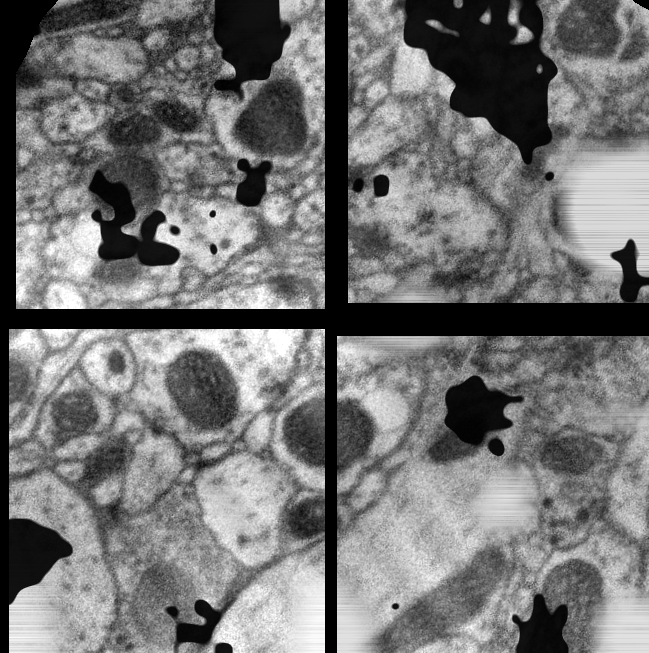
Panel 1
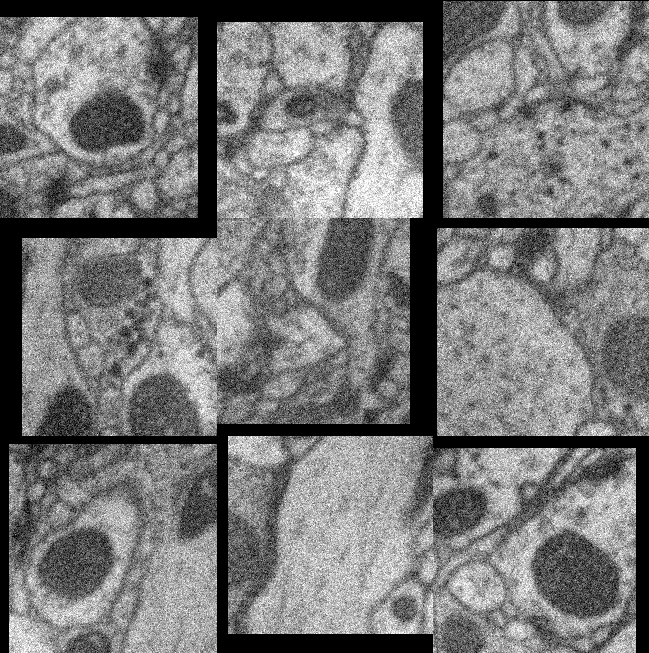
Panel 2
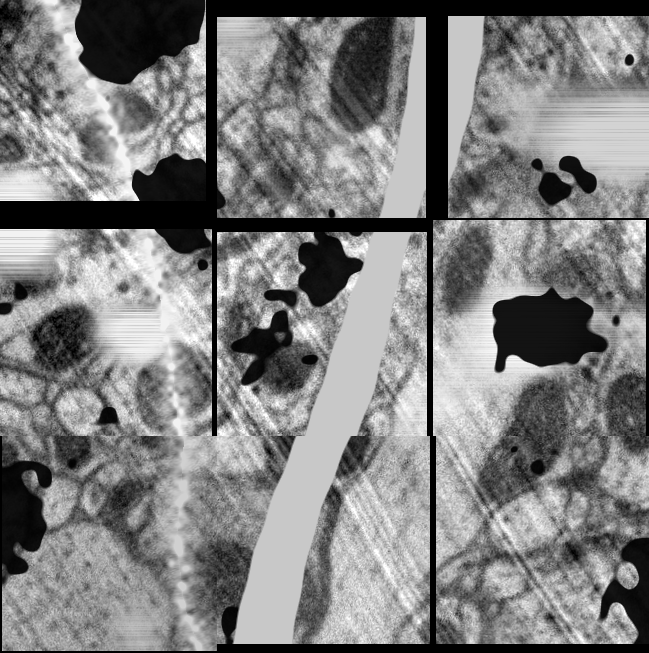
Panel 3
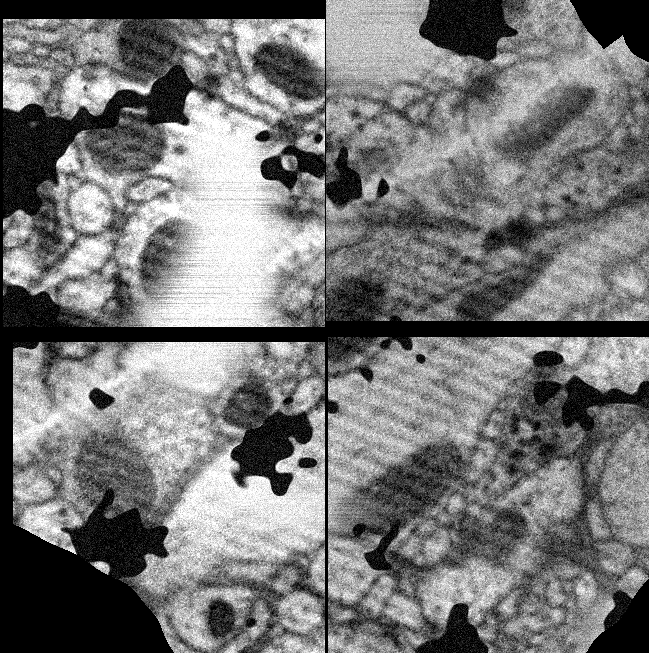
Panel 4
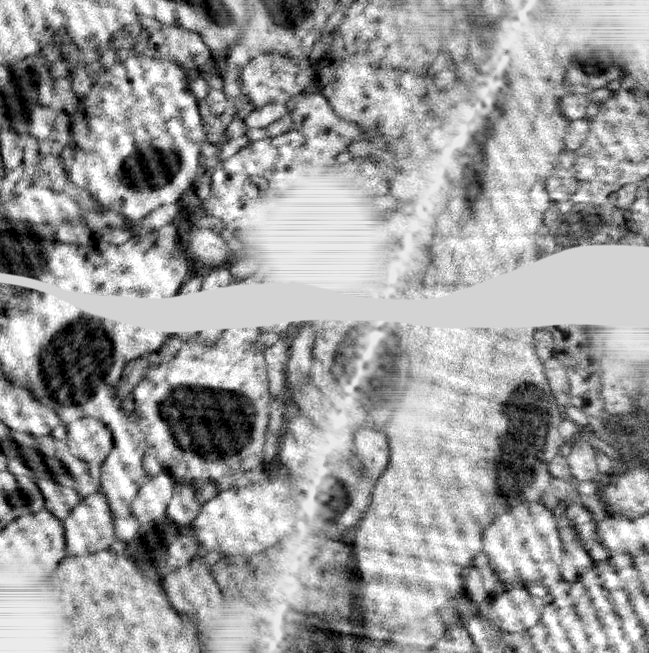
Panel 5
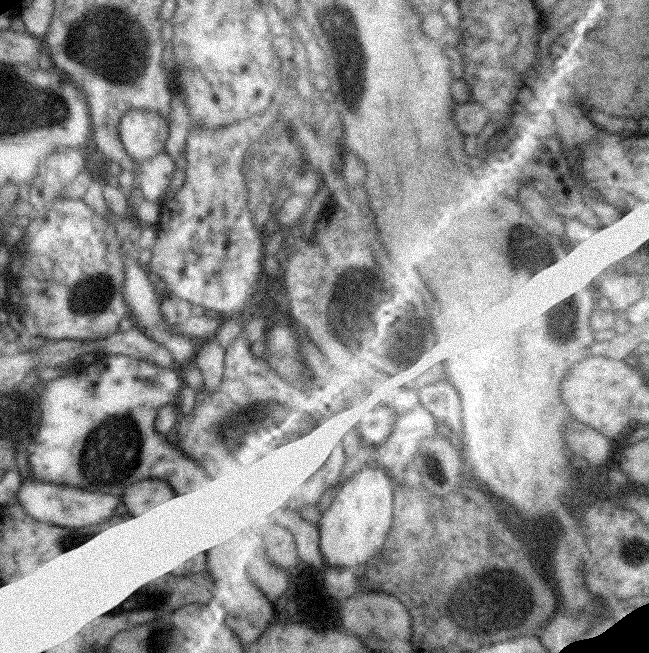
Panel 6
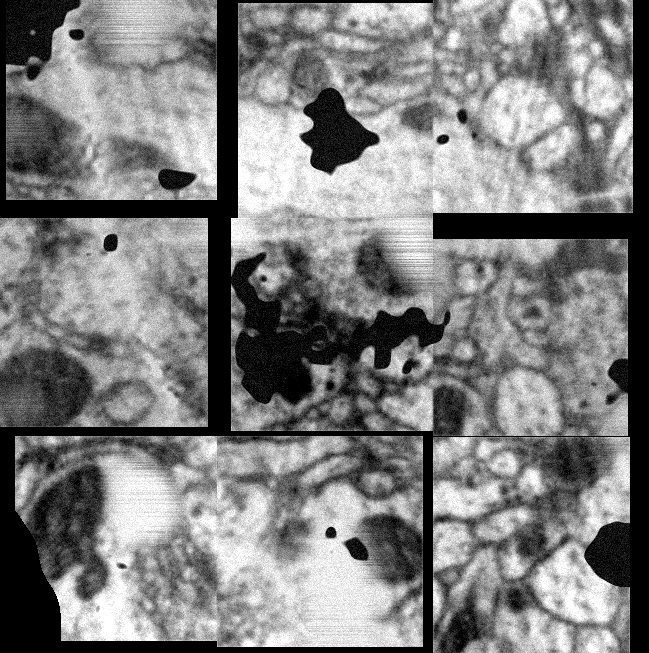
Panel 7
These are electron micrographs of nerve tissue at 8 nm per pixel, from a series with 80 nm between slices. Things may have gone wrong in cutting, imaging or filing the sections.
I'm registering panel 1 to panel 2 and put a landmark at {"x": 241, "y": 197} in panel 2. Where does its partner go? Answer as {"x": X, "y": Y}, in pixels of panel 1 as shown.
{"x": 559, "y": 356}

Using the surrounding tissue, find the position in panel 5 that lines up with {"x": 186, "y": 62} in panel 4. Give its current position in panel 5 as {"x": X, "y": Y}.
{"x": 66, "y": 241}

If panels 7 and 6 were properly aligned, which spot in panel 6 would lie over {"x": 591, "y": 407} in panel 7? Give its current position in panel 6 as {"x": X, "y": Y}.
{"x": 389, "y": 584}

